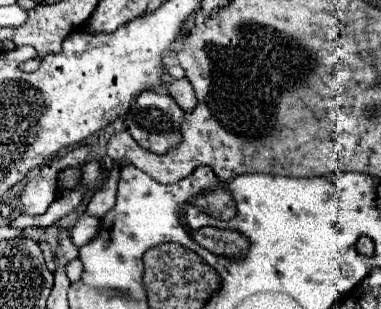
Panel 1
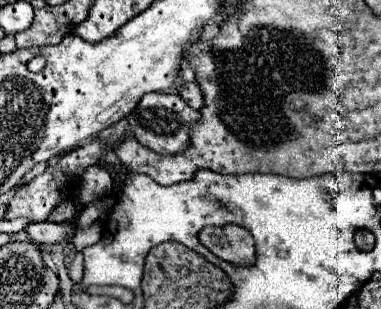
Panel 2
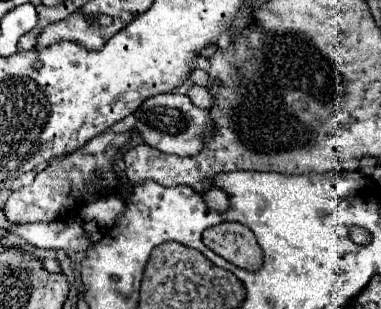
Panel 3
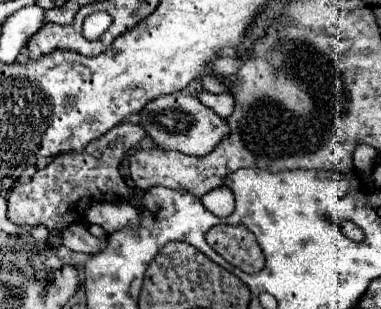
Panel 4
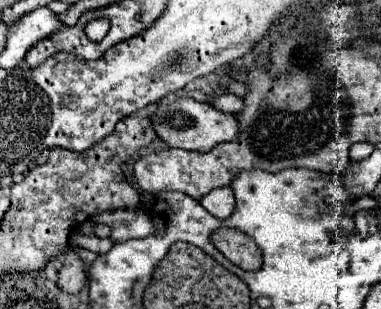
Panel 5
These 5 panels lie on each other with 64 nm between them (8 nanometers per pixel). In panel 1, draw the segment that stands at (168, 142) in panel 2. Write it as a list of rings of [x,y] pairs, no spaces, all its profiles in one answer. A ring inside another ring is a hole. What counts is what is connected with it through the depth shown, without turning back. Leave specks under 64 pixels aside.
[[[140,92],[132,104],[132,108],[128,110],[126,118],[124,118],[124,126],[126,132],[146,150],[154,152],[154,154],[164,154],[168,152],[172,146],[176,146],[182,136],[180,136],[180,122],[184,118],[184,110],[166,94],[156,94],[156,92]]]

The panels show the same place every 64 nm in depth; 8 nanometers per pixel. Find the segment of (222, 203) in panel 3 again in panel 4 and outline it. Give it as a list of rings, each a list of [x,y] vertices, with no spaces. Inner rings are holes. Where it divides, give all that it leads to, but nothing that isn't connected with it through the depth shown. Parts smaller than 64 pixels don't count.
[[[220,186],[220,188],[214,188],[214,190],[206,192],[202,196],[202,204],[208,210],[212,210],[216,216],[226,218],[234,210],[234,196],[232,196],[232,192],[226,186]]]

